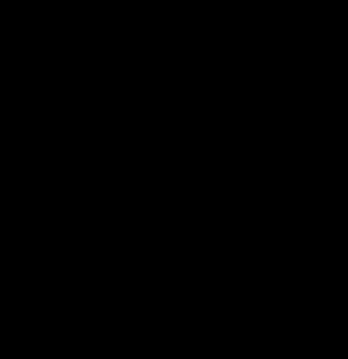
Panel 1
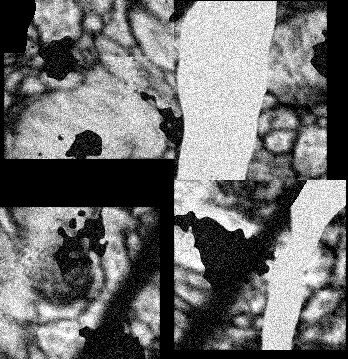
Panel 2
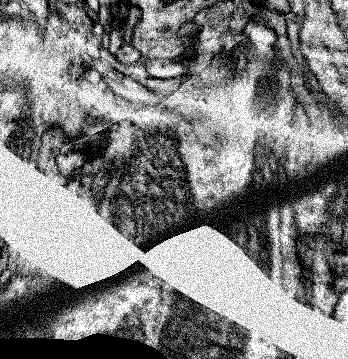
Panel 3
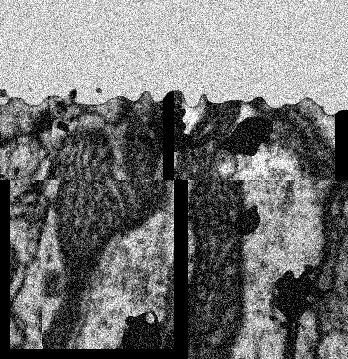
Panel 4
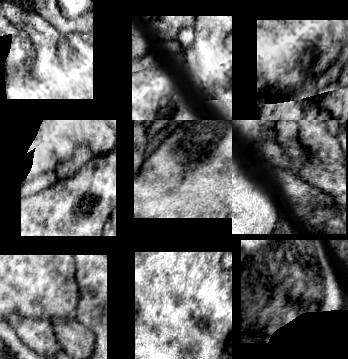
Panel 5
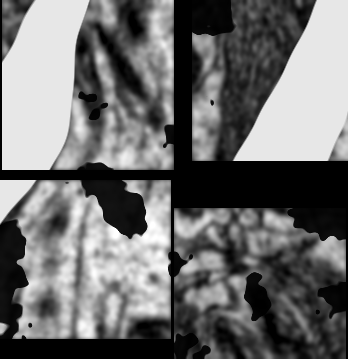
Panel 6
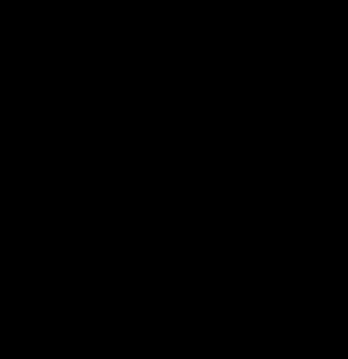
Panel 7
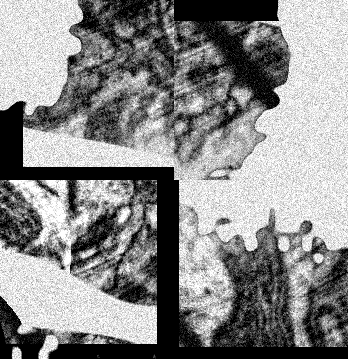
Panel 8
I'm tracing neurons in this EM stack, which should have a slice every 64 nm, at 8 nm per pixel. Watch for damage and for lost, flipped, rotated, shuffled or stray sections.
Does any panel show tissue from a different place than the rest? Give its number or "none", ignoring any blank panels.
2

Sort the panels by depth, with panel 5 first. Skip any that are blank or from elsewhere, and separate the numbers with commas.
5, 8, 3, 4, 6

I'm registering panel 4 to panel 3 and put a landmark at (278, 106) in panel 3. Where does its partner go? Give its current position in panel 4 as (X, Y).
(232, 117)

